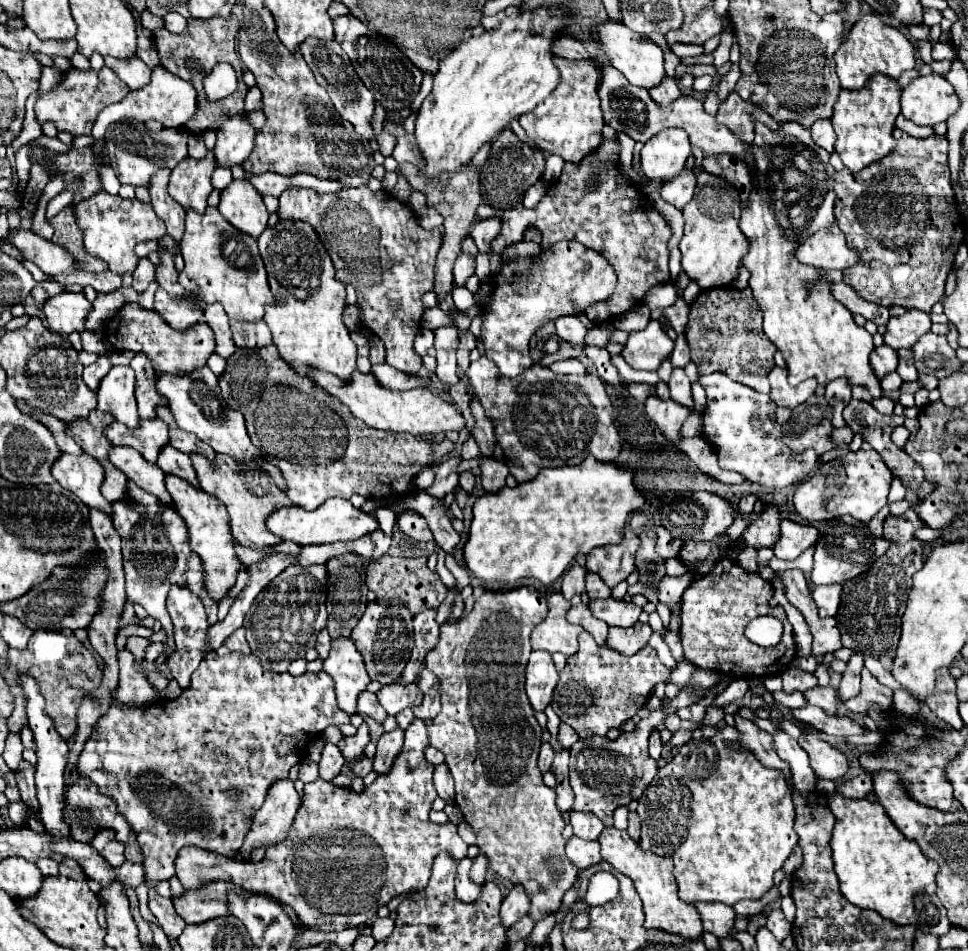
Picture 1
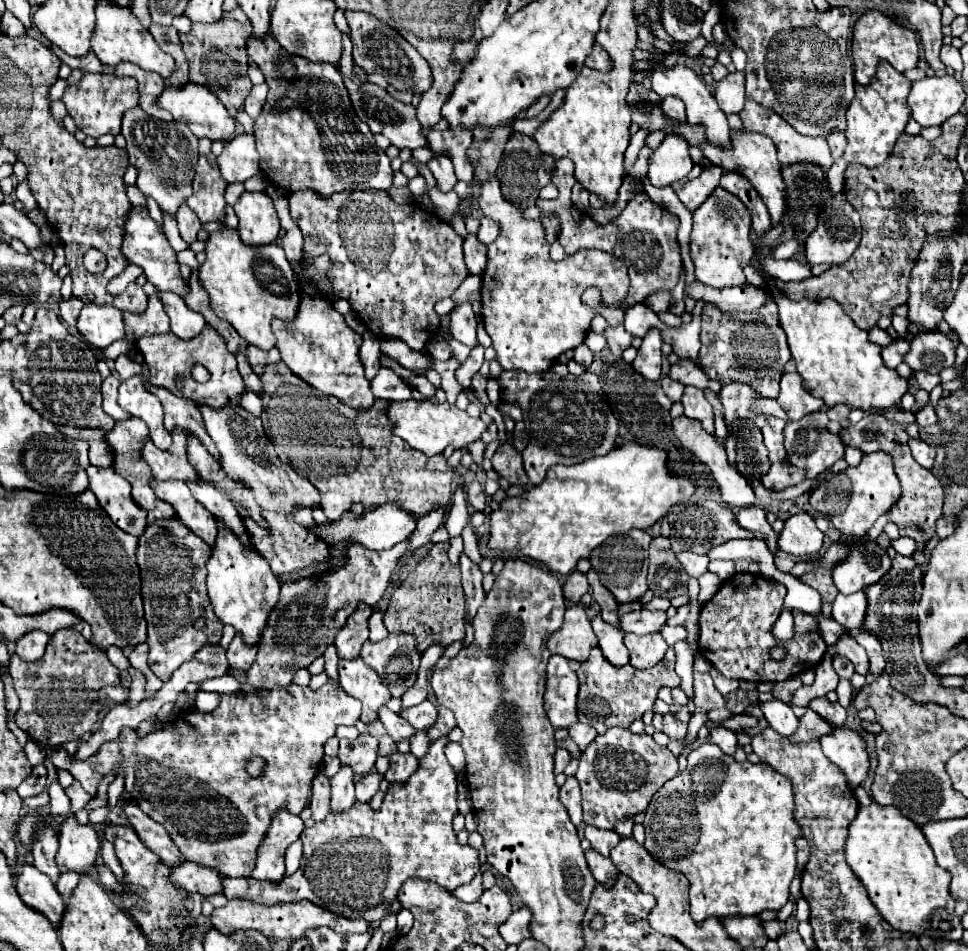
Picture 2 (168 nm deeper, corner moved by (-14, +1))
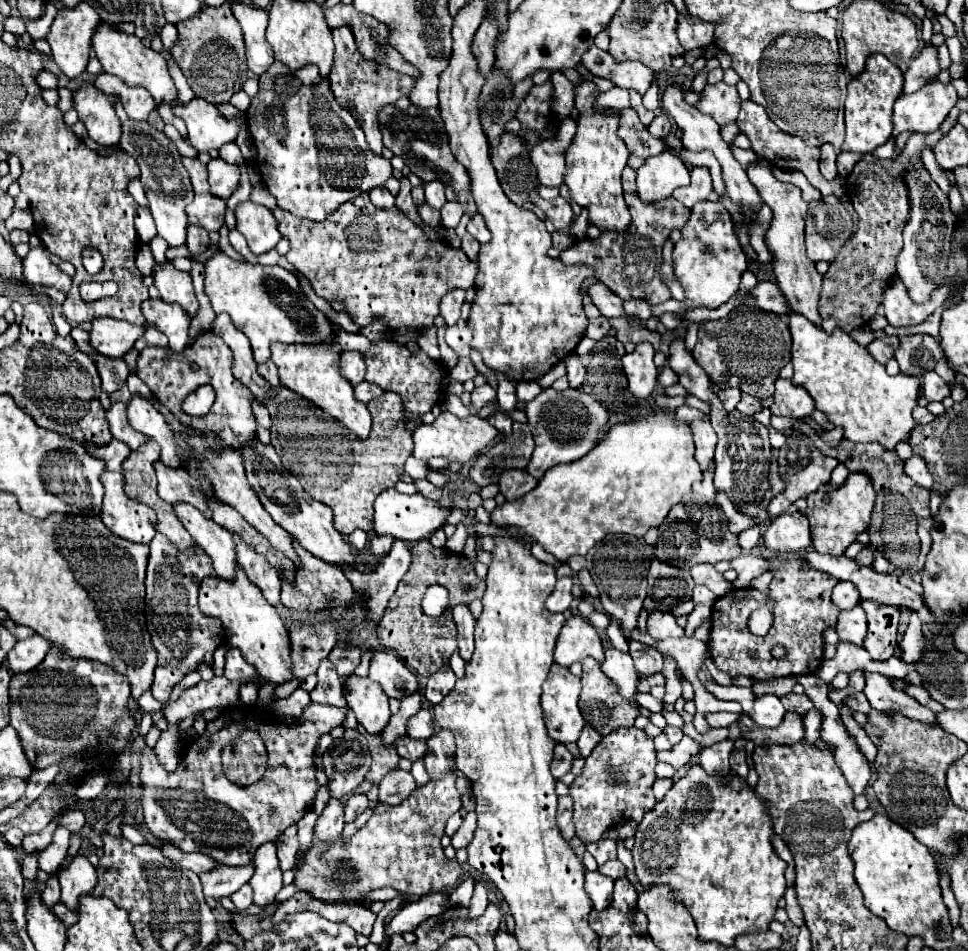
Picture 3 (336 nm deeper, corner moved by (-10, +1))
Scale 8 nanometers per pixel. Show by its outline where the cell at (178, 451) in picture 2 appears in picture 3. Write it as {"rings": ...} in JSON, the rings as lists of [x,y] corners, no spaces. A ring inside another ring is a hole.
{"rings":[[[156,462],[156,474],[158,474],[158,496],[168,504],[186,502],[198,508],[206,518],[212,516],[208,510],[208,498],[202,490],[202,482],[192,476],[186,468],[184,470],[172,470],[164,466],[162,462]]]}

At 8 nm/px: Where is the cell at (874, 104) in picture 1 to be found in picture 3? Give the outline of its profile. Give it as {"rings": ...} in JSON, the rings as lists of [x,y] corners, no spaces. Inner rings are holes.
{"rings":[[[870,54],[862,74],[848,82],[846,94],[846,138],[842,144],[844,152],[868,154],[874,148],[886,144],[892,132],[892,104],[900,96],[904,76],[896,64],[892,64],[884,54]]]}

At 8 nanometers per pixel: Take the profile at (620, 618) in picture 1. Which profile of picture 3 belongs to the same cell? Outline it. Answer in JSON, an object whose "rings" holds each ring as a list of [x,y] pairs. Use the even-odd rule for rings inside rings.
{"rings":[[[654,610],[648,616],[648,634],[656,640],[664,640],[664,638],[680,638],[684,636],[684,630],[676,624],[676,618],[672,614],[660,614],[660,610]]]}

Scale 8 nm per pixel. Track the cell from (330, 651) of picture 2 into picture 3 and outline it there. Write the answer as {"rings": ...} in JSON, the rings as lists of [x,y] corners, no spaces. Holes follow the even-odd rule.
{"rings":[[[324,660],[318,668],[318,686],[310,692],[312,700],[318,704],[328,704],[336,708],[346,708],[346,700],[340,686],[340,676],[336,674],[330,660]]]}

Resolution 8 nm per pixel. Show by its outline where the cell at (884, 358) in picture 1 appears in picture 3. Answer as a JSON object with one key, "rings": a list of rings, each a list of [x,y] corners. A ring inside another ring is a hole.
{"rings":[[[884,336],[884,338],[878,338],[874,342],[870,342],[866,346],[866,350],[880,362],[880,364],[886,364],[892,356],[894,356],[894,350],[898,346],[898,338],[896,336]]]}

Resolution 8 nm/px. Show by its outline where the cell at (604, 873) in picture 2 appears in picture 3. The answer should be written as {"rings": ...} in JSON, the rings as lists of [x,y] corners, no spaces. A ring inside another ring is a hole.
{"rings":[[[586,872],[586,892],[592,898],[592,908],[604,910],[612,902],[614,880],[604,878],[604,874],[600,872]]]}

